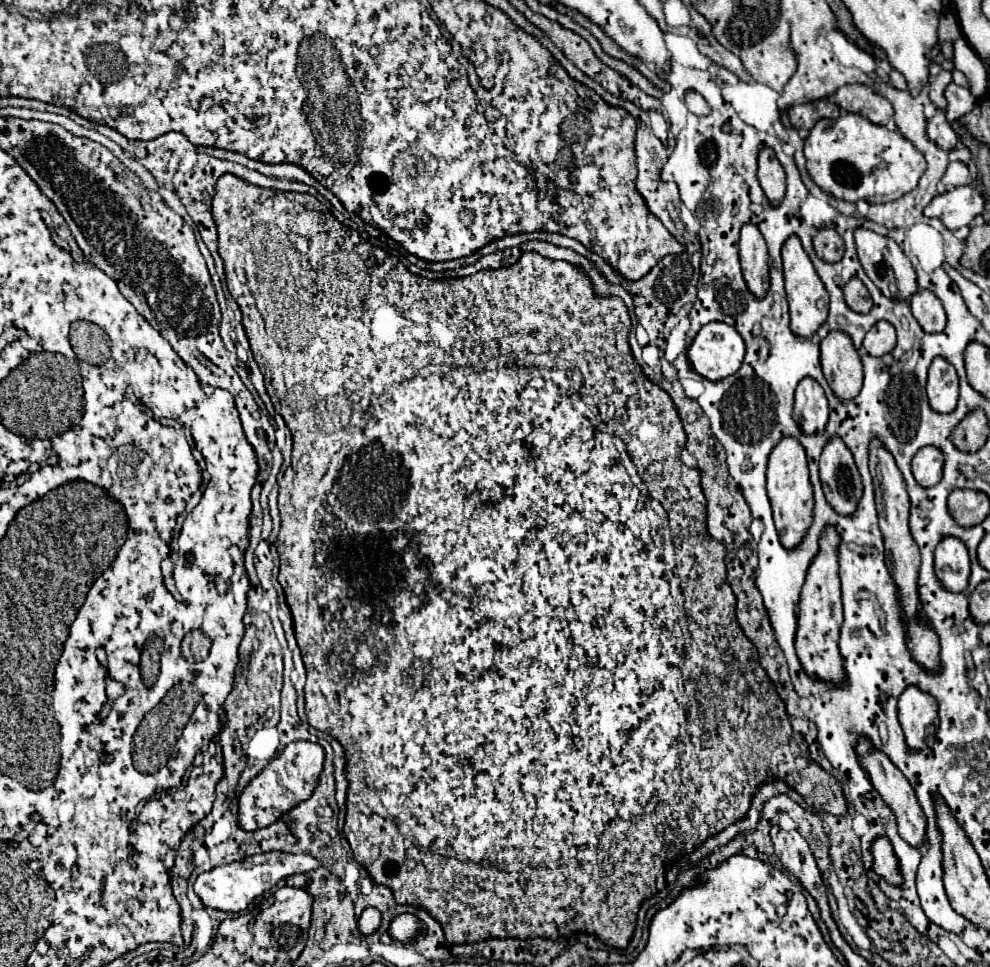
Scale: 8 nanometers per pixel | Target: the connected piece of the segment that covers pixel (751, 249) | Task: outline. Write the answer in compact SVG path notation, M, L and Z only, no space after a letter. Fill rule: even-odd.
M744 224L740 230L740 264L742 274L756 296L764 296L768 290L768 248L764 236L756 224Z

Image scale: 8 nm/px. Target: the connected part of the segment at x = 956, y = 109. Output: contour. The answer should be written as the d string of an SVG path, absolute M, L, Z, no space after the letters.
M950 84L946 88L946 100L948 100L948 108L946 108L946 116L950 122L958 120L960 116L964 116L966 112L970 112L974 108L974 96L968 92L968 88L962 88L958 84Z

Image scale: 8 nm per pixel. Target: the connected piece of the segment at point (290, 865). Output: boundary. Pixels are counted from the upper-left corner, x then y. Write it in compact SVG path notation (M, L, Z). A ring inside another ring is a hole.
M266 852L258 856L248 856L244 860L216 866L208 872L202 872L196 882L194 882L194 892L202 900L206 908L214 910L224 910L224 912L242 912L246 906L258 898L262 892L270 890L278 880L292 876L292 874L302 874L318 868L318 860L312 858L310 854L290 854L290 852Z

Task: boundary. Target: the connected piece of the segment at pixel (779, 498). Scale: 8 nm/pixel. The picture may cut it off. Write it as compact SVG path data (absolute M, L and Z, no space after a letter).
M784 436L774 446L774 450L770 452L766 478L768 478L768 498L772 504L780 542L786 548L798 546L800 538L804 538L804 534L808 530L808 522L812 522L814 496L812 496L812 484L810 484L810 476L808 476L806 452L804 452L804 446L794 436Z

